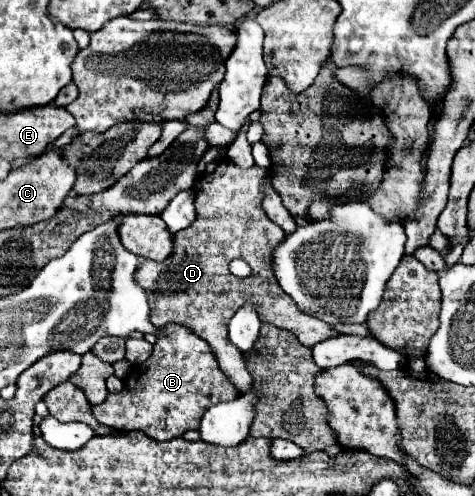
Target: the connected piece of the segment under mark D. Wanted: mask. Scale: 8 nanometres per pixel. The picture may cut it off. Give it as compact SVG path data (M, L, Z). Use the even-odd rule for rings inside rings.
M226 158L218 164L214 174L198 178L194 184L198 220L190 228L176 232L174 254L170 258L164 262L142 260L134 272L136 284L148 294L150 322L156 328L180 324L206 340L216 354L222 372L240 392L252 388L252 376L246 370L242 352L228 340L228 322L246 302L256 306L262 322L290 330L306 348L314 348L320 340L336 336L328 324L300 312L294 300L278 288L270 272L272 246L282 240L284 232L262 212L260 206L266 172L268 170L258 166L244 170ZM234 258L244 260L252 268L248 278L236 278L230 274L228 264Z

